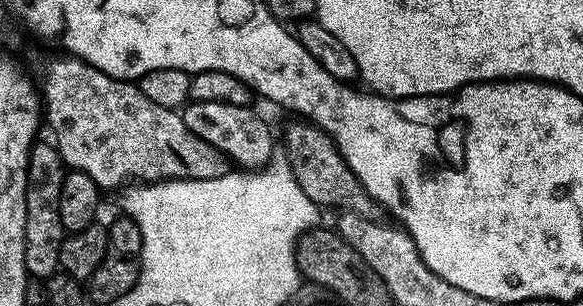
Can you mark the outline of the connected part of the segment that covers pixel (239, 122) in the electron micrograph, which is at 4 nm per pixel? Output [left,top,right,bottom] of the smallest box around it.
[180,100,275,172]

